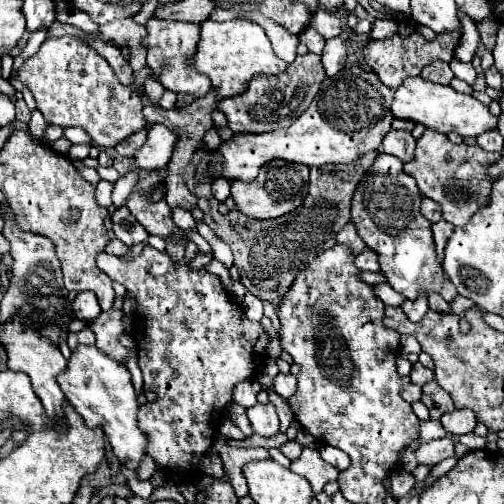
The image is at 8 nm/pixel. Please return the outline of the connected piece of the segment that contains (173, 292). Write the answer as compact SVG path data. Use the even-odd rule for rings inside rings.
M192 240L186 244L186 256L182 262L174 262L168 252L160 252L150 244L146 244L142 254L132 262L124 262L106 252L96 256L98 268L114 282L120 282L136 298L132 338L138 344L138 366L144 374L144 390L158 394L156 402L140 408L138 422L142 422L142 430L148 430L146 434L150 434L148 456L152 456L154 462L166 470L198 468L200 458L214 444L214 436L218 434L218 426L226 414L226 406L232 402L234 386L254 378L270 344L270 336L266 334L264 326L246 318L242 306L222 290L216 274L208 272L206 268L194 270L190 266L196 256L198 246Z

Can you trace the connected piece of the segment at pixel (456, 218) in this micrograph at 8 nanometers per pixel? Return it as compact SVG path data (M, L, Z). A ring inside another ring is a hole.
M426 130L424 136L416 144L414 160L410 160L410 162L404 164L404 172L410 174L416 180L422 196L426 196L426 198L430 198L430 200L434 200L434 202L438 202L442 206L442 218L444 220L448 220L454 226L466 226L468 220L474 216L474 212L480 210L480 208L484 208L484 206L488 206L488 202L490 202L492 178L488 176L488 168L498 158L500 158L498 152L486 152L480 146L468 146L464 142L462 144L452 144L446 138L446 134L440 134L436 130Z

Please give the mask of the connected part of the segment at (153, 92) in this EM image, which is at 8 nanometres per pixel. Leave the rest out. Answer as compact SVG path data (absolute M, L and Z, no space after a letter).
M150 76L150 78L144 82L144 90L146 90L146 94L148 94L150 102L158 106L158 100L160 100L160 96L162 96L162 92L164 92L162 84L160 84L160 82L154 82L154 78Z

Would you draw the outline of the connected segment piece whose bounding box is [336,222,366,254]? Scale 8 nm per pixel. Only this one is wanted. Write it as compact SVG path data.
M348 222L348 224L338 232L336 240L338 240L340 244L350 246L350 248L354 250L354 254L360 254L360 252L366 248L366 244L362 242L362 238L360 238L360 236L358 236L358 232L356 232L354 222Z

